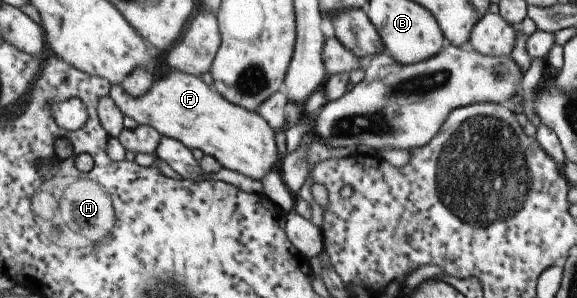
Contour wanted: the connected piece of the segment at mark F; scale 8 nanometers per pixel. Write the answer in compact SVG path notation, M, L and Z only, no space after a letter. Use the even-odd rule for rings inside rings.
M164 68L163 74L154 78L151 86L147 88L147 92L143 92L143 96L127 96L127 92L123 92L123 88L119 84L110 85L108 96L115 103L117 110L123 116L133 118L138 125L147 125L154 128L160 136L167 136L178 140L183 146L188 149L197 148L203 154L213 156L223 168L233 170L241 176L247 176L251 180L259 182L262 176L267 172L271 172L277 162L281 158L275 147L276 131L270 127L263 120L257 111L245 110L241 106L231 104L230 101L225 100L219 96L219 92L211 86L205 85L199 77L191 76L190 74L183 74L183 72L167 72Z

